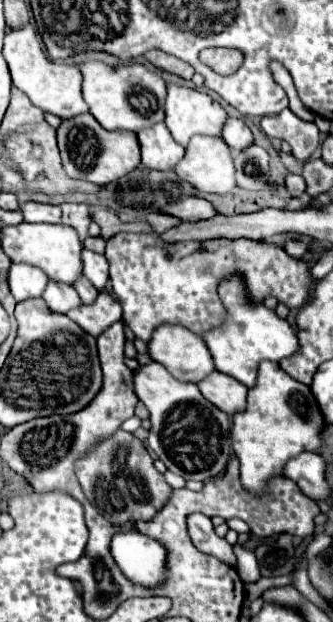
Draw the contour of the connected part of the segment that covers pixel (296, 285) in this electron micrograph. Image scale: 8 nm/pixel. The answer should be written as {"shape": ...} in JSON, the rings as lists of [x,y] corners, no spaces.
{"shape":[[[117,233],[107,241],[105,257],[109,261],[113,291],[123,307],[123,321],[145,343],[165,323],[181,325],[197,335],[223,325],[227,309],[217,289],[231,273],[243,279],[251,303],[275,297],[289,309],[303,307],[315,285],[307,261],[291,257],[281,245],[245,237],[167,243],[157,233]]]}

